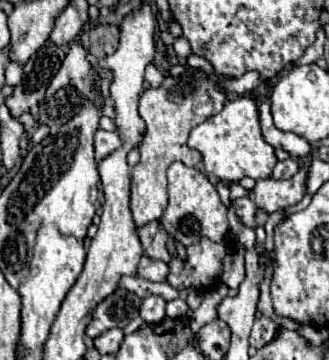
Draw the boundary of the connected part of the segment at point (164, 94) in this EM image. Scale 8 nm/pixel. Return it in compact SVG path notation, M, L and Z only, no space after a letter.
M189 68L187 76L167 76L159 88L147 88L139 98L139 116L145 120L145 132L139 146L141 160L131 170L131 212L137 228L163 216L167 208L165 170L169 164L179 160L189 166L199 166L201 154L187 146L189 132L223 108L227 102L227 96L223 96L225 92L217 86L215 74Z

